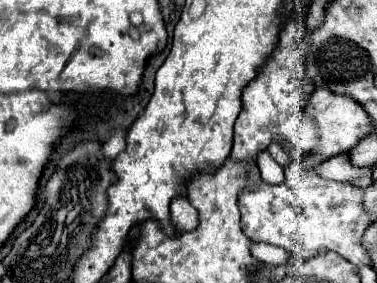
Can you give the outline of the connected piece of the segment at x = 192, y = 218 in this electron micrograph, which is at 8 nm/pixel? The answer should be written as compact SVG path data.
M175 196L171 202L171 222L177 226L177 232L193 232L199 226L199 212L191 206L187 196Z

